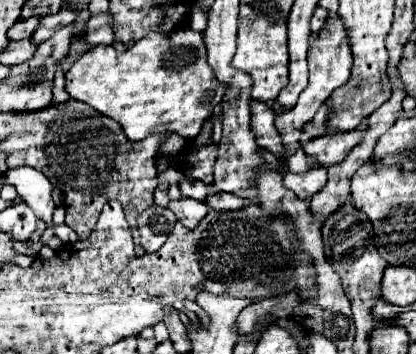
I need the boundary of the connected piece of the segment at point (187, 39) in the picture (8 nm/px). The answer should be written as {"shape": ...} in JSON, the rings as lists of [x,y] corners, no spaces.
{"shape":[[[189,28],[173,32],[149,32],[125,52],[117,52],[113,46],[93,46],[67,70],[65,78],[65,90],[71,98],[87,102],[97,112],[117,120],[129,140],[143,140],[155,132],[177,132],[191,140],[199,134],[203,122],[213,114],[227,90],[227,84],[221,84],[207,64],[203,36]]]}

